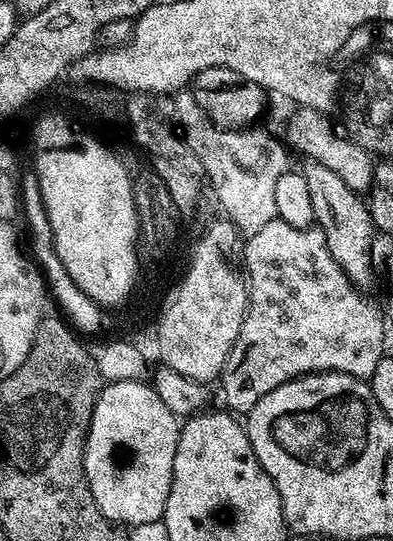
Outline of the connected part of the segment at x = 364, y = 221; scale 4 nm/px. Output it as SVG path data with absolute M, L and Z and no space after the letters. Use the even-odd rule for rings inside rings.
M313 161L303 164L300 170L308 185L308 198L312 200L314 223L324 233L328 253L332 253L355 287L366 289L374 279L374 267L370 264L370 242L376 236L367 200L359 192L348 189L348 185L344 185L344 181L325 165Z

